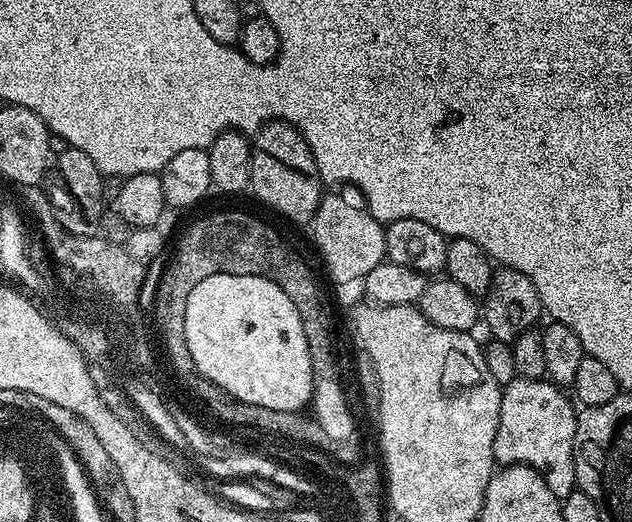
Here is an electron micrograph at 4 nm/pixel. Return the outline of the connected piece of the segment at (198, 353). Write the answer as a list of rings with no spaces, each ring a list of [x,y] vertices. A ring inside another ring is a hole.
[[[220,273],[205,278],[188,296],[184,319],[188,351],[200,375],[220,386],[238,401],[271,410],[296,411],[311,403],[313,368],[304,326],[291,299],[280,286],[256,276]]]

